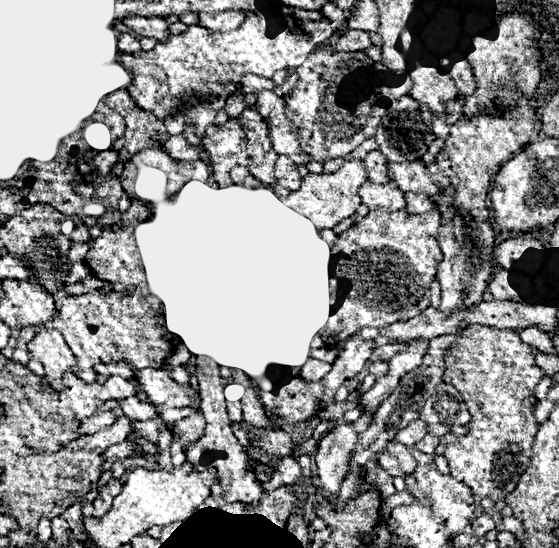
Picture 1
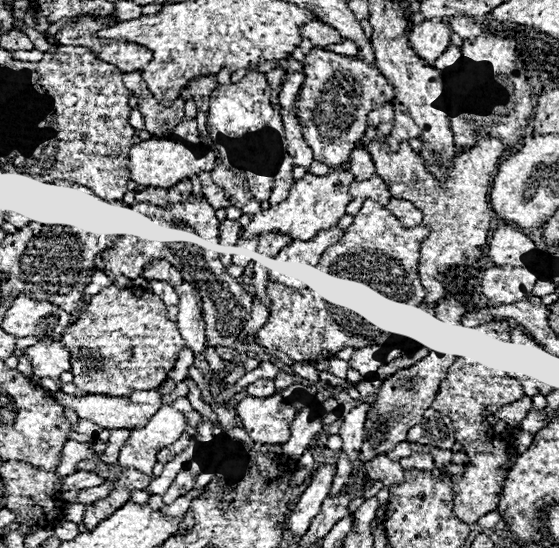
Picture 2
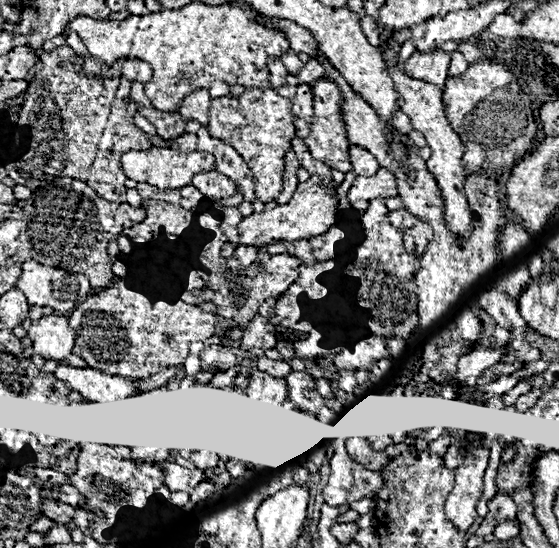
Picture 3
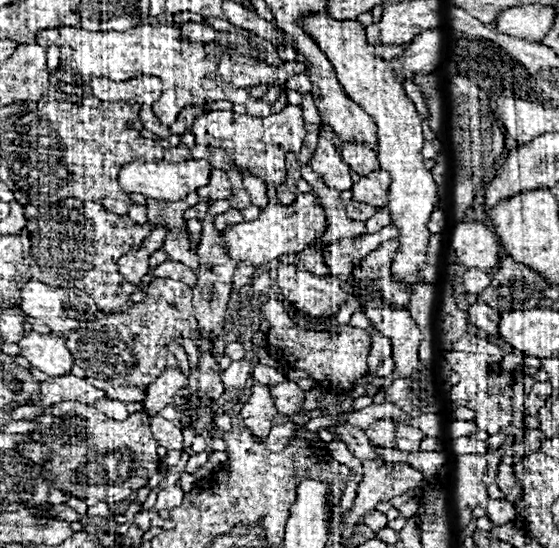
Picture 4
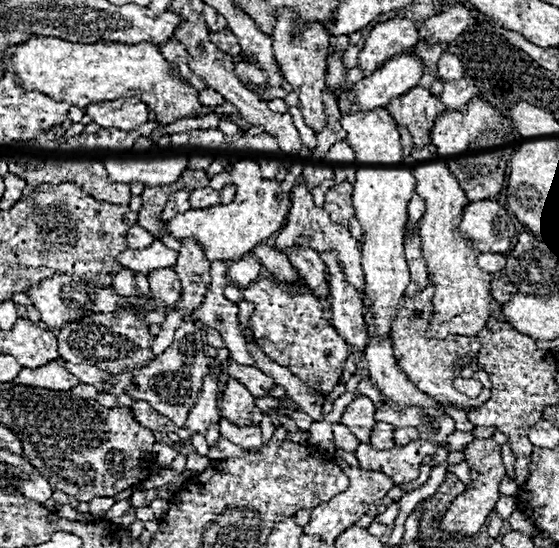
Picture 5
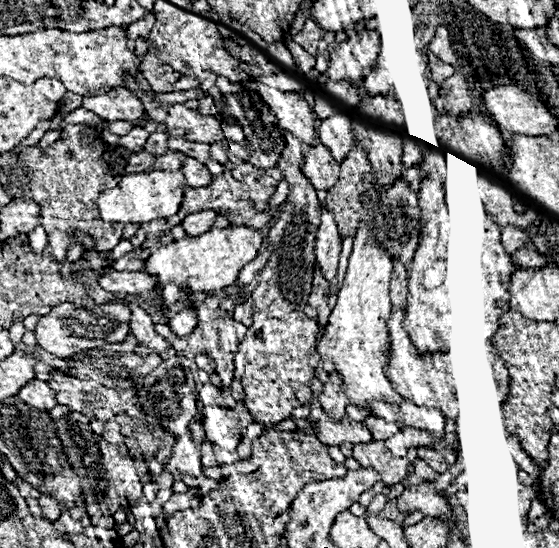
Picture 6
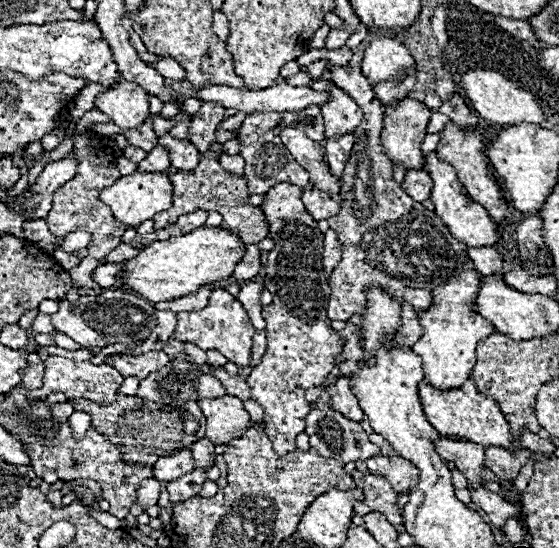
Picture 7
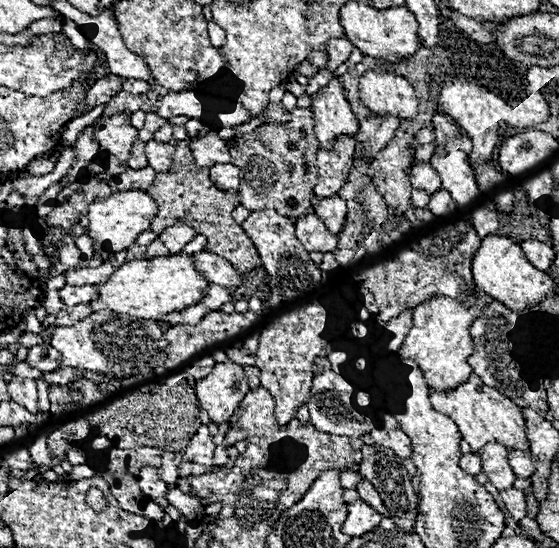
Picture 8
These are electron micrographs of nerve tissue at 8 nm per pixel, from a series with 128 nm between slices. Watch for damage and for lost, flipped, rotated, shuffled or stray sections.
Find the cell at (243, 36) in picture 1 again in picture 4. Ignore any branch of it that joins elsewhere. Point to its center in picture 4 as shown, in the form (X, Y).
(189, 72)

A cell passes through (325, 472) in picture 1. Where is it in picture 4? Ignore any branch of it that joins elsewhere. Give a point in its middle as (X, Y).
(307, 532)

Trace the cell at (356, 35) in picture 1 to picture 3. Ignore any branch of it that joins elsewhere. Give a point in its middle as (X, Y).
(301, 41)

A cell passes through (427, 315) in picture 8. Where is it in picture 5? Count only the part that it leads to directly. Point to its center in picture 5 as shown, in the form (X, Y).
(462, 298)

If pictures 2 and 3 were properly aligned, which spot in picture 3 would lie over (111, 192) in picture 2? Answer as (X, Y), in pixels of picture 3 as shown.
(115, 192)

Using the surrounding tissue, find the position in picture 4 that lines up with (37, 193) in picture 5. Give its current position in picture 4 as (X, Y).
(46, 216)

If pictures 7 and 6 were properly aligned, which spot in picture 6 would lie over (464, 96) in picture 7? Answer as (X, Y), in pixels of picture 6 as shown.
(461, 100)

